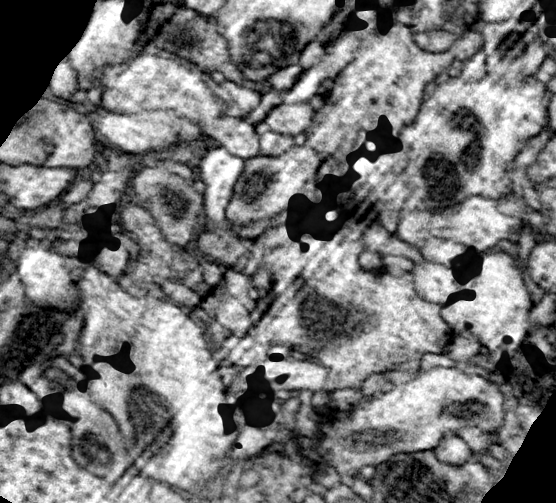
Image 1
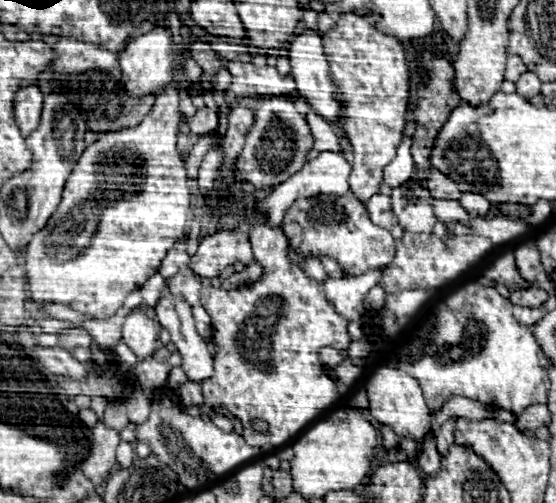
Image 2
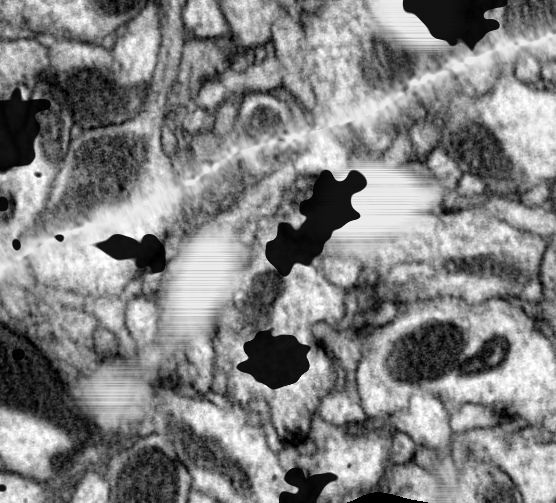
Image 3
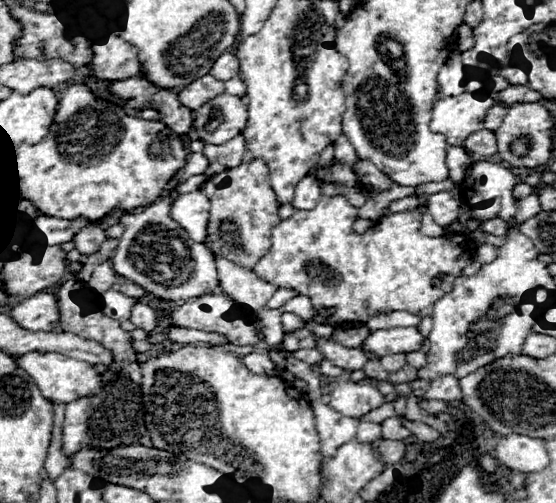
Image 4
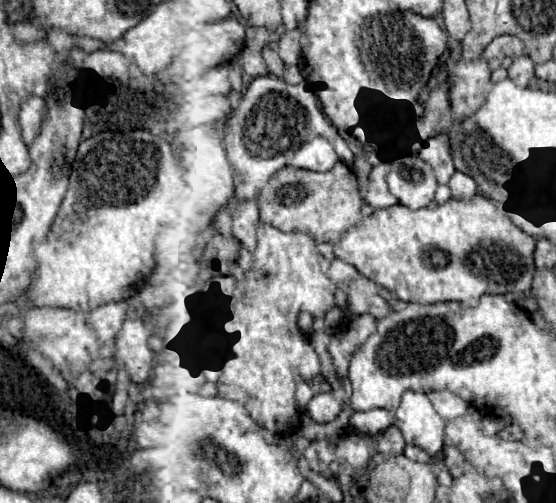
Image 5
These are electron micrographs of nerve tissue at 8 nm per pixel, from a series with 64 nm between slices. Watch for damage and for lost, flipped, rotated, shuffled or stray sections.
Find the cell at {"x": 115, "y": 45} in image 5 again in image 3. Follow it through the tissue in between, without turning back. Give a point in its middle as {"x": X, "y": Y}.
{"x": 136, "y": 53}

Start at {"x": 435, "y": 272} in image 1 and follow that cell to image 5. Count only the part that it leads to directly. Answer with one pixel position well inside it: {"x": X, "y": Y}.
{"x": 323, "y": 409}

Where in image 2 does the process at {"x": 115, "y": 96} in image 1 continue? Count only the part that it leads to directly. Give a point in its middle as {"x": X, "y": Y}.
{"x": 372, "y": 70}

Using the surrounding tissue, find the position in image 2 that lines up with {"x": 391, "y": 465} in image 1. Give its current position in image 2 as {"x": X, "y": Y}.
{"x": 159, "y": 472}

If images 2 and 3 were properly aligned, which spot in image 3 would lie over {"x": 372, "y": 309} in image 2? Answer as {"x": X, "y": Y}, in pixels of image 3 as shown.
{"x": 366, "y": 281}

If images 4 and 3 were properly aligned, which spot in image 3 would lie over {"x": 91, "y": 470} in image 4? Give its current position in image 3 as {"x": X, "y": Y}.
{"x": 46, "y": 74}

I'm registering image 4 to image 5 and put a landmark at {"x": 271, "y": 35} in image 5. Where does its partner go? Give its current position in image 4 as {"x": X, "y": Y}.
{"x": 71, "y": 254}

